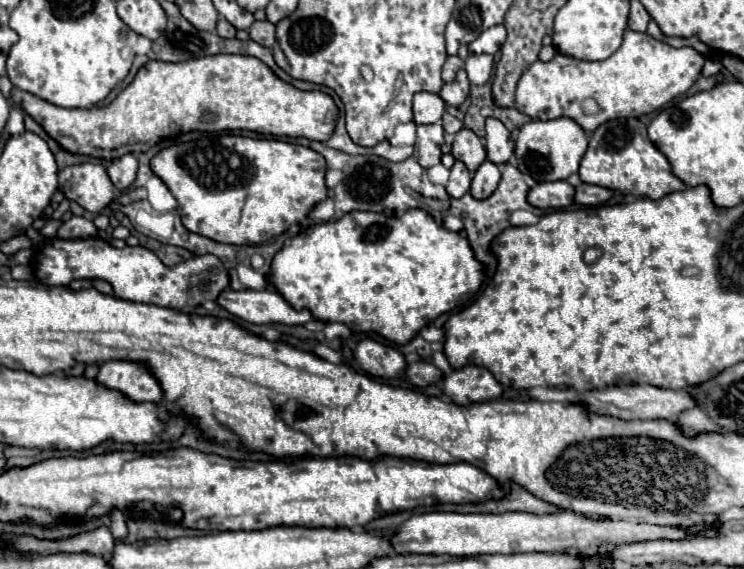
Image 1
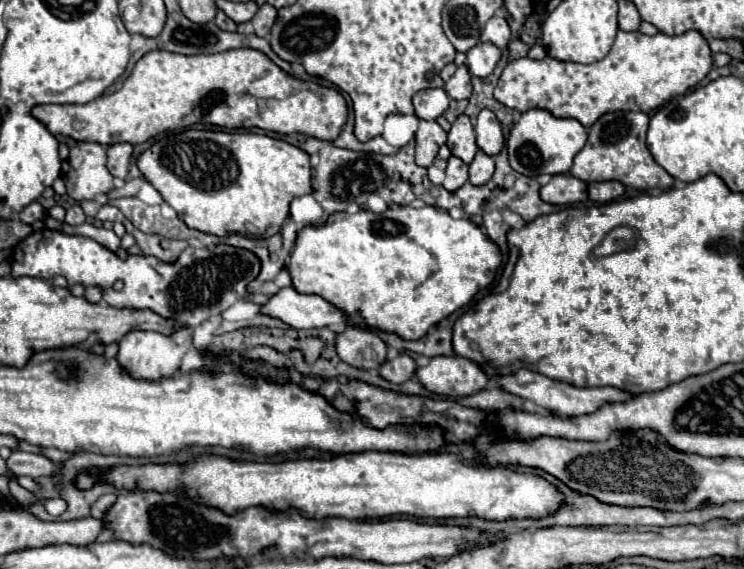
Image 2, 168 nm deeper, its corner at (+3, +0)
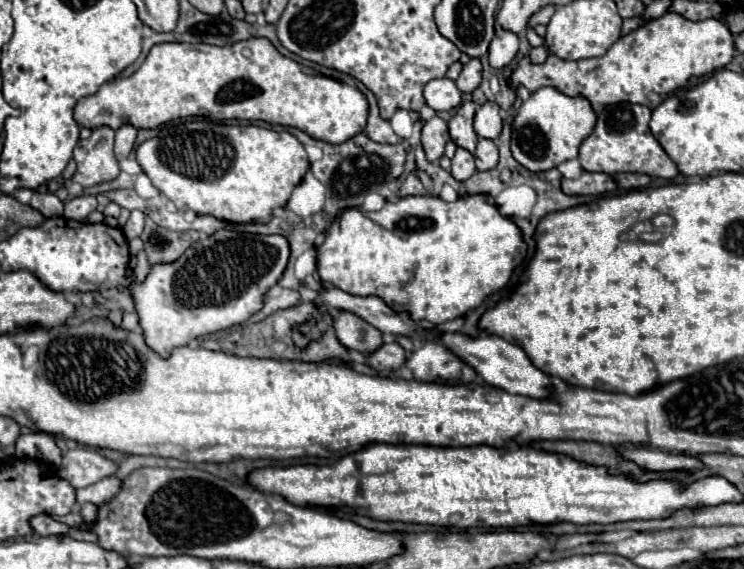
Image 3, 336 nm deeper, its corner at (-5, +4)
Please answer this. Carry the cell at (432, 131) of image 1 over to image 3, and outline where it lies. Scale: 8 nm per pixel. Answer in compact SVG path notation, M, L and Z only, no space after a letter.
M440 117L428 119L422 127L422 147L428 161L438 161L444 155L444 145L450 141L448 125Z

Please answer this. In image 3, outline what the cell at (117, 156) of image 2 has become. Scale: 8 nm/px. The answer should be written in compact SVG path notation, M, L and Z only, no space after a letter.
M124 125L116 131L116 145L114 145L114 153L116 153L116 159L122 161L130 155L130 151L134 149L134 143L136 143L136 129L130 127L130 125Z

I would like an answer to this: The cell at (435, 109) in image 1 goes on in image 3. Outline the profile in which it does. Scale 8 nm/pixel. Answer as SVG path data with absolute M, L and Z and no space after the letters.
M446 77L432 79L424 87L424 99L426 99L428 107L432 107L434 111L452 111L462 105L460 91L458 91L456 83Z

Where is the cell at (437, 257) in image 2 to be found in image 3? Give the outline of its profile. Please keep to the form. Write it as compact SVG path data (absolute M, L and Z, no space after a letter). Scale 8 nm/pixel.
M416 195L388 201L380 211L368 213L352 207L328 227L324 243L316 247L316 273L322 283L330 283L350 295L376 295L398 313L410 313L414 321L440 325L462 317L478 307L486 295L500 291L512 277L512 269L526 257L526 243L512 219L502 217L484 195L460 197L454 203L440 197Z

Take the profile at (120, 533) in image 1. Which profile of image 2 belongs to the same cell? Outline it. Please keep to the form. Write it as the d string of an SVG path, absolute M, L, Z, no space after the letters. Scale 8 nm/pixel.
M106 493L106 495L102 495L102 497L90 507L90 515L96 517L96 519L102 519L104 513L108 511L108 507L110 507L114 501L116 501L116 493Z

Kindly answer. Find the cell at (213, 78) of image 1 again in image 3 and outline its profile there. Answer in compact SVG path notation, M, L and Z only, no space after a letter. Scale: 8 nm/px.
M254 37L230 47L214 47L206 43L160 43L154 45L136 73L122 79L112 79L100 87L98 93L82 97L74 107L74 119L80 127L90 131L106 125L118 131L124 125L136 129L156 129L158 125L182 119L182 117L210 117L216 121L246 119L246 121L266 121L284 127L296 127L306 131L310 137L326 143L344 143L346 139L358 135L368 117L366 97L346 83L330 79L312 68L305 67L280 55L276 47L264 39Z

